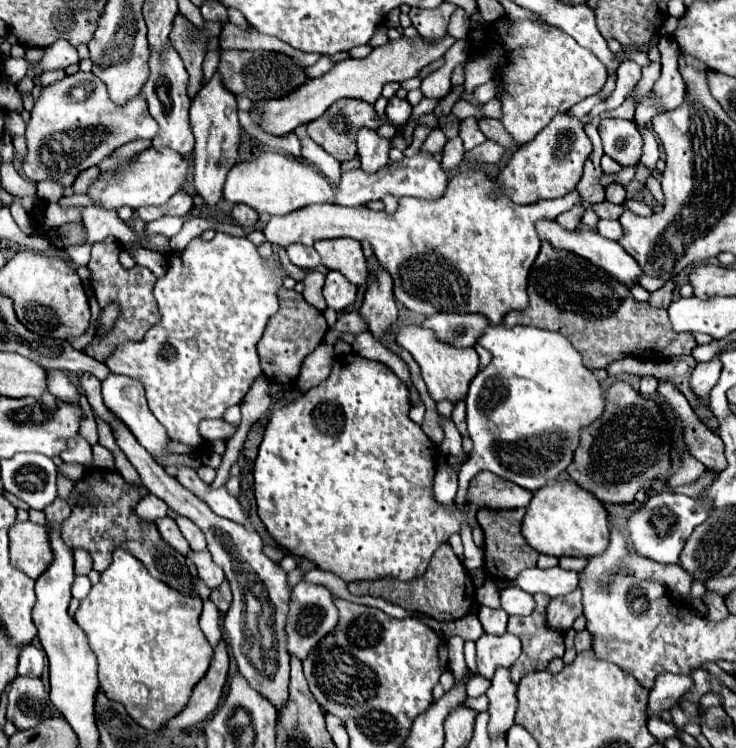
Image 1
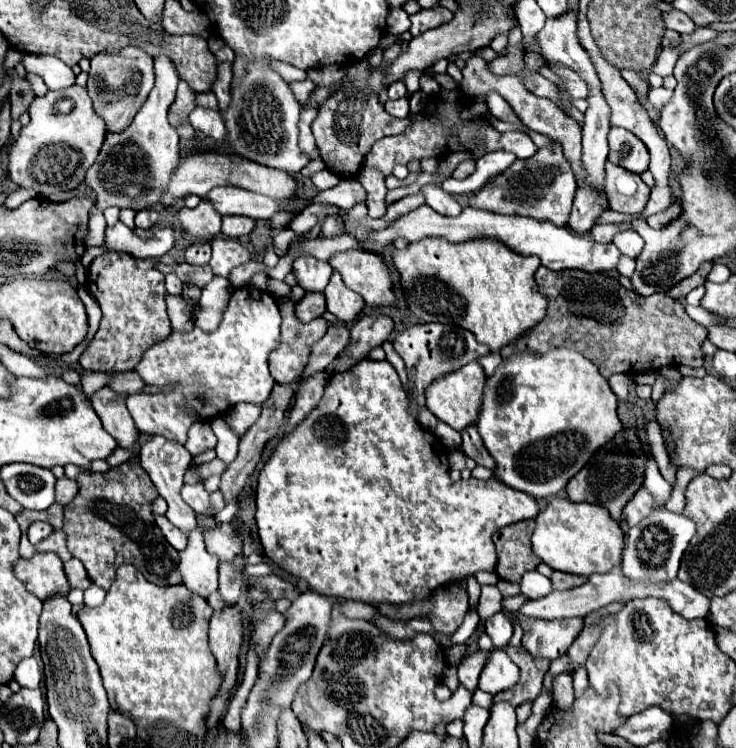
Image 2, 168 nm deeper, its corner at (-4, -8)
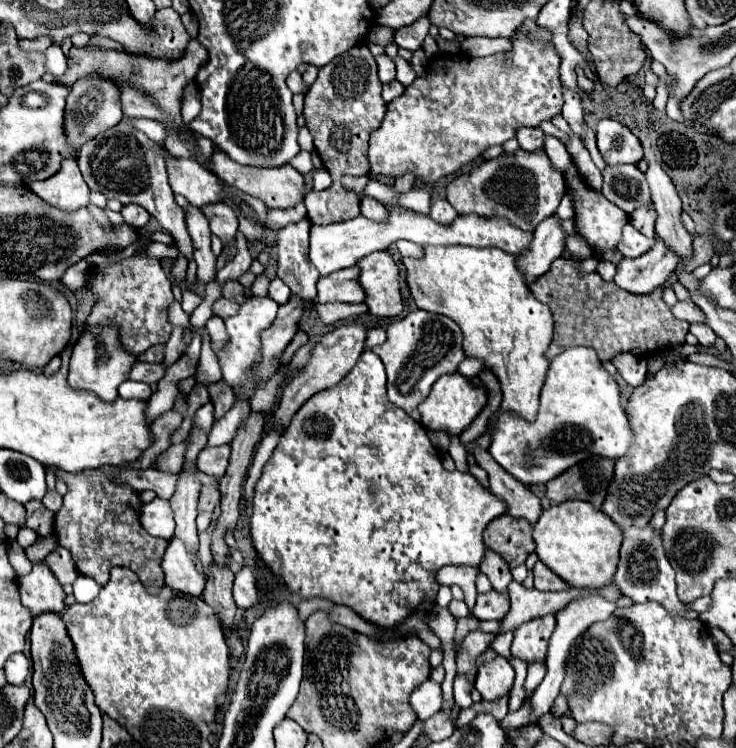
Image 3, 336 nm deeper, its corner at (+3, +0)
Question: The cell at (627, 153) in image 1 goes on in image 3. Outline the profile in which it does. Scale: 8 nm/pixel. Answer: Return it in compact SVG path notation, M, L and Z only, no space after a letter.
M600 119L596 125L598 149L608 165L638 163L642 159L642 145L636 135L616 119Z

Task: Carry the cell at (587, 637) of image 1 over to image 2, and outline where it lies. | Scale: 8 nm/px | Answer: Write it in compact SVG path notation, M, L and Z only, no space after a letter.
M585 667L579 669L573 675L573 689L575 689L575 699L585 693L585 689L587 689L587 671L585 671Z

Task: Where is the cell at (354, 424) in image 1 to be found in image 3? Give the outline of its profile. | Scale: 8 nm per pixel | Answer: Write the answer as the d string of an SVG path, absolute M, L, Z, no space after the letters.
M366 349L358 363L352 367L352 371L334 387L324 389L316 395L312 395L302 409L292 417L288 429L284 431L278 447L274 449L270 461L262 469L262 477L256 483L256 495L252 499L252 517L250 517L250 535L252 543L262 557L262 561L272 569L274 575L280 575L286 583L286 587L292 593L300 593L302 599L310 597L322 597L332 599L338 605L352 607L358 615L362 615L366 621L380 625L380 627L398 627L424 599L434 599L438 591L436 583L436 571L444 565L480 565L486 555L486 545L482 541L484 527L506 513L504 501L496 497L490 489L486 489L478 479L474 479L468 471L448 472L442 467L442 457L438 457L440 451L432 445L428 431L424 425L416 423L404 409L392 405L386 395L386 373L380 357Z

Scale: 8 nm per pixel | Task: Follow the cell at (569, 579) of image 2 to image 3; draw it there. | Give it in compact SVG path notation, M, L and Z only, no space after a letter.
M542 561L536 563L532 573L534 573L534 587L540 591L566 591L568 589L568 585Z

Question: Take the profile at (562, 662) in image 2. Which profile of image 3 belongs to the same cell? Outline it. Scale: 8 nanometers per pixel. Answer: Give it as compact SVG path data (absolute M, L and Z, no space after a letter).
M526 699L526 703L516 711L516 713L508 713L506 719L500 723L504 729L508 727L524 727L526 723L530 723L532 719L532 705L530 705L530 699Z

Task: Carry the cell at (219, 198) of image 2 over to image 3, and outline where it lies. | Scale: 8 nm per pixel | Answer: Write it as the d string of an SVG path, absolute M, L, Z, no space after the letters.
M168 159L168 181L174 193L184 195L192 205L220 203L224 197L224 183L200 163L192 159Z

